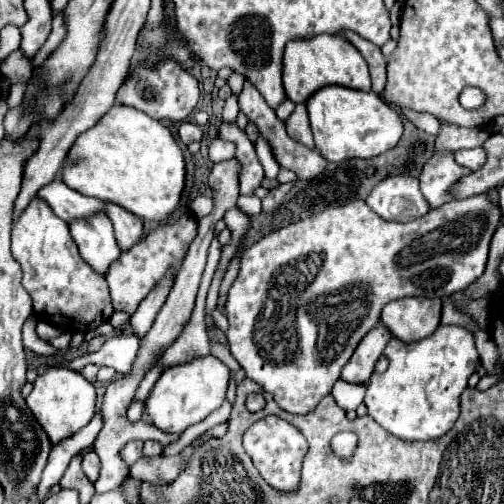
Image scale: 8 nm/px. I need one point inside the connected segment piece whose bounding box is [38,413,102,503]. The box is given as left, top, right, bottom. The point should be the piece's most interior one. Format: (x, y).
(60, 456)

